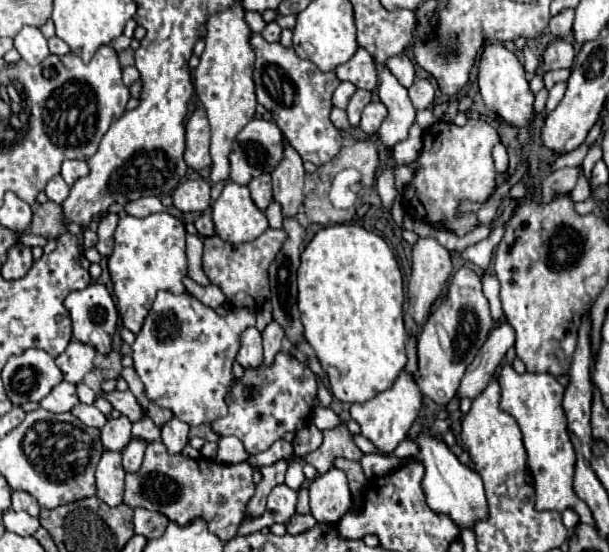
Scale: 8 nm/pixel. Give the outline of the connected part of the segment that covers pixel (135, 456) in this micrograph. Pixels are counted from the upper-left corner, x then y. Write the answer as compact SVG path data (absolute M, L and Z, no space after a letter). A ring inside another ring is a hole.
M136 436L130 438L128 446L126 446L124 452L122 452L122 466L124 466L126 472L138 470L138 466L142 464L144 448L146 448L146 442L144 442L142 438L136 438Z

